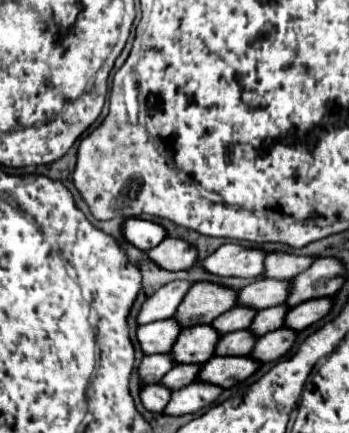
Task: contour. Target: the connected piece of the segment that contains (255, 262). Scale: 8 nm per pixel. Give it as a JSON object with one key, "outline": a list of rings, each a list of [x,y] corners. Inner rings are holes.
{"outline":[[[225,243],[201,261],[201,269],[219,277],[259,277],[265,253],[237,243]]]}

